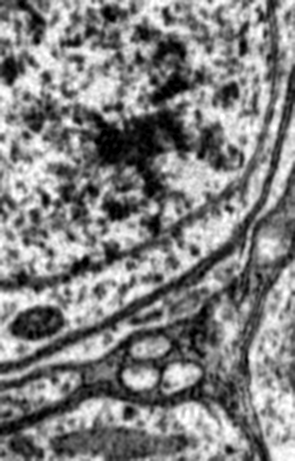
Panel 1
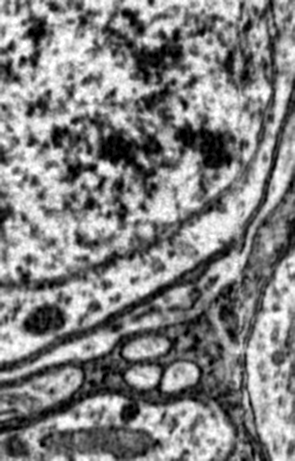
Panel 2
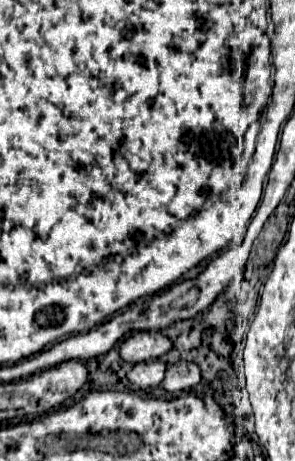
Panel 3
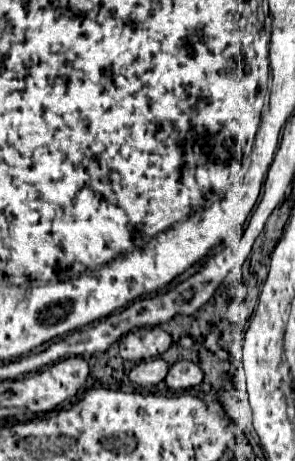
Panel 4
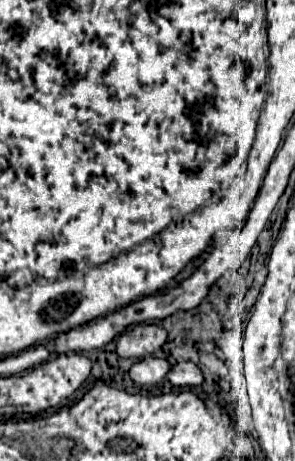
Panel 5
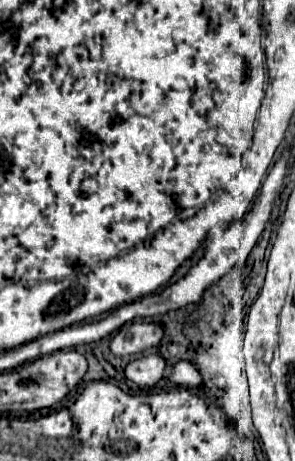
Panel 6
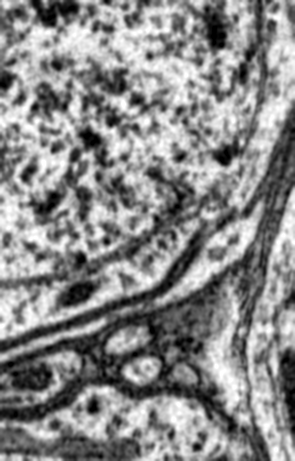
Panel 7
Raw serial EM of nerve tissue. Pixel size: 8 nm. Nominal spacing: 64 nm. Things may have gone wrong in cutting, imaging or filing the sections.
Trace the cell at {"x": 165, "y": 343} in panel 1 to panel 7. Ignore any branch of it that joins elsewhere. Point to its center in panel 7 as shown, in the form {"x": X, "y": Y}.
{"x": 131, "y": 338}

